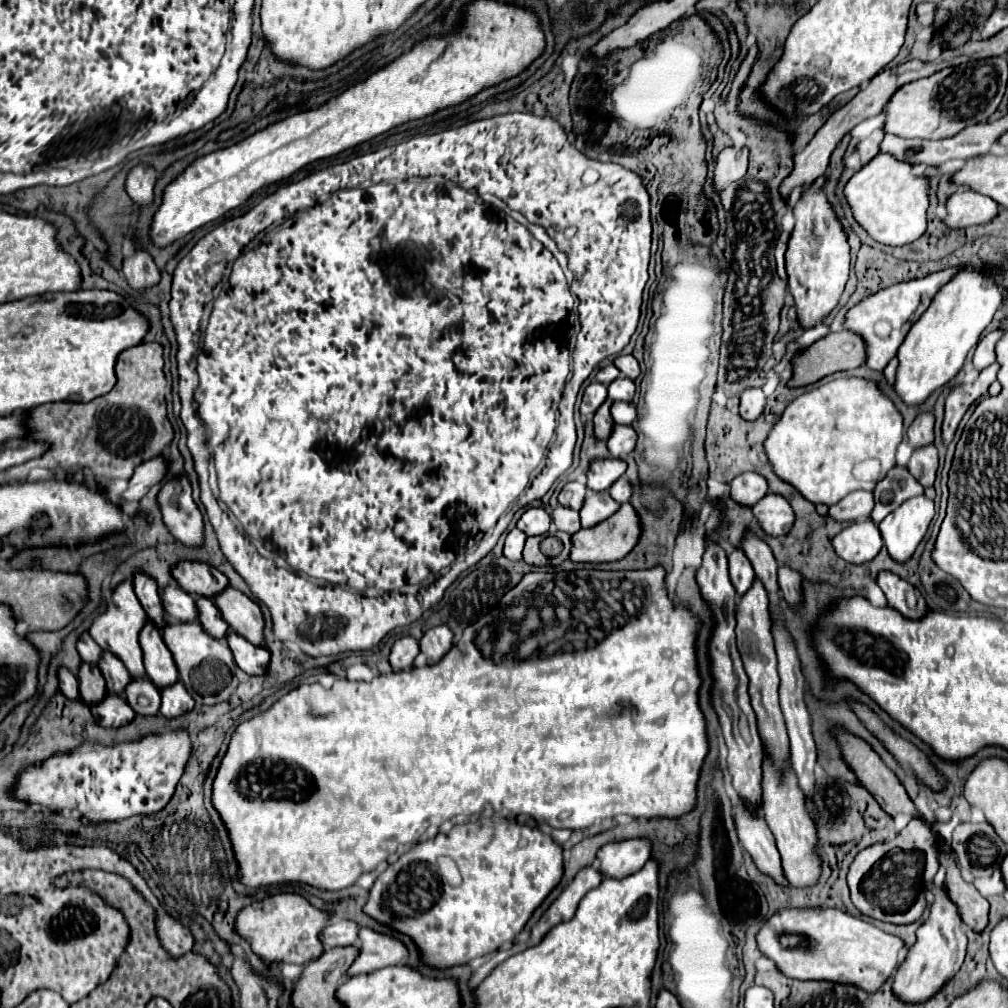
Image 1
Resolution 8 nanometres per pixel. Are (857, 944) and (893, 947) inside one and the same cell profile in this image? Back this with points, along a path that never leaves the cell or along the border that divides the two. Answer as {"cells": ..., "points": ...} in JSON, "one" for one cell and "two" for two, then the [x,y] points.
{"cells":"one","points":[[876,943]]}

